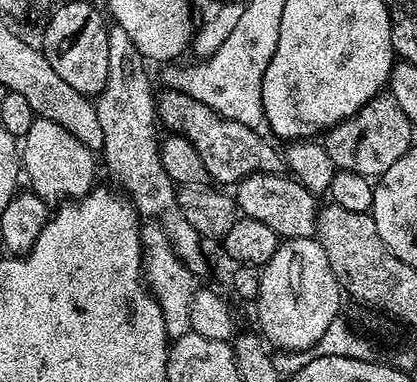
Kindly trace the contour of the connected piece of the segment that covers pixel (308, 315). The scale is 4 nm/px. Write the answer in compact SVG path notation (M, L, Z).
M317 237L279 241L272 260L261 267L260 273L262 279L256 299L257 329L271 347L279 351L308 348L328 332L328 324L332 324L332 320L340 317L341 310L338 309L342 306L344 291Z

